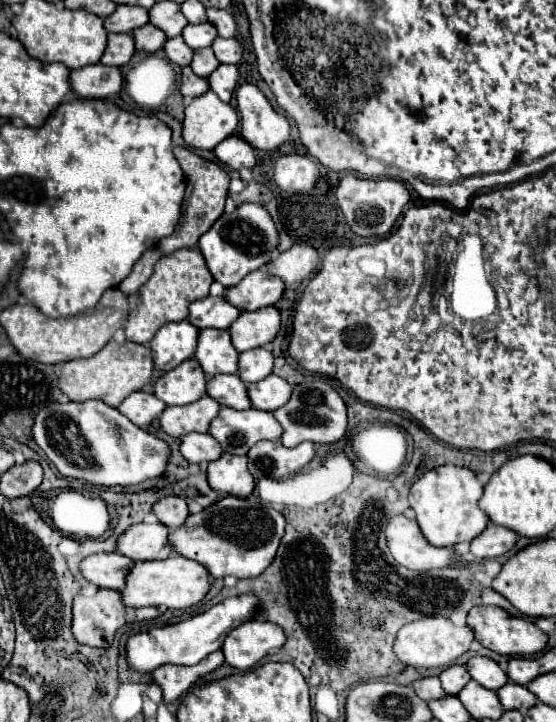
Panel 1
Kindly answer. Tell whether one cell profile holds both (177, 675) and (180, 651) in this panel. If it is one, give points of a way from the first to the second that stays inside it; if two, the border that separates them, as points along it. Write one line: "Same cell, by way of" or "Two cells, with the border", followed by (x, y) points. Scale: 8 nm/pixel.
Two cells, with the border (149, 675), (154, 670), (166, 666), (166, 664), (178, 666), (198, 664), (200, 660), (205, 659), (212, 652), (221, 650)

